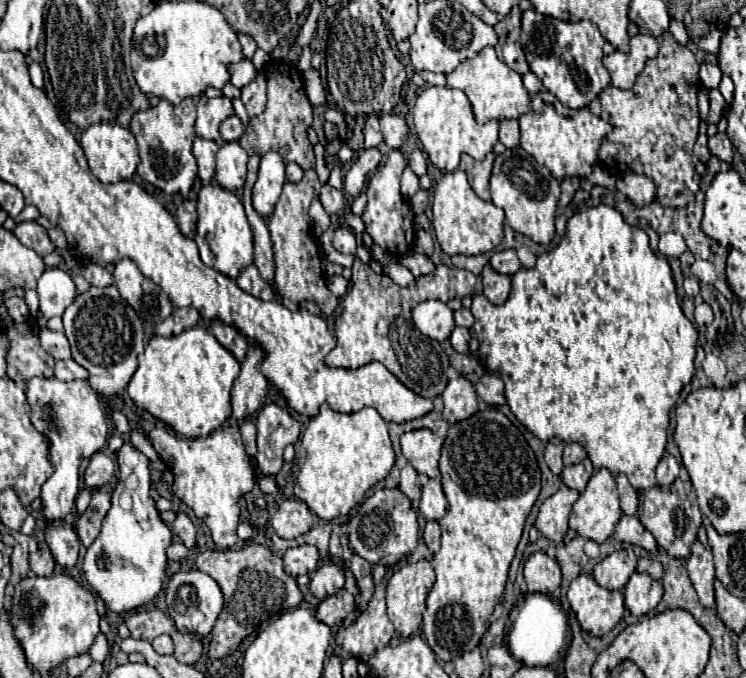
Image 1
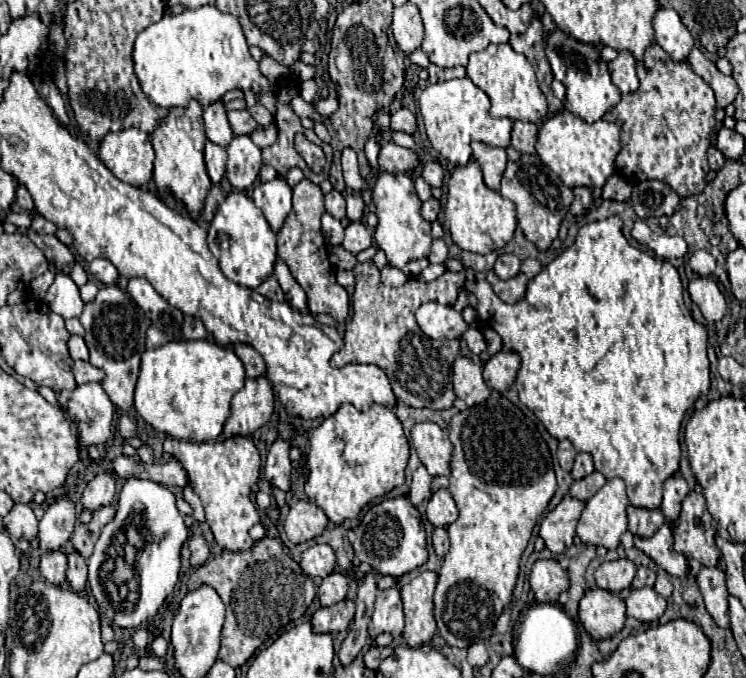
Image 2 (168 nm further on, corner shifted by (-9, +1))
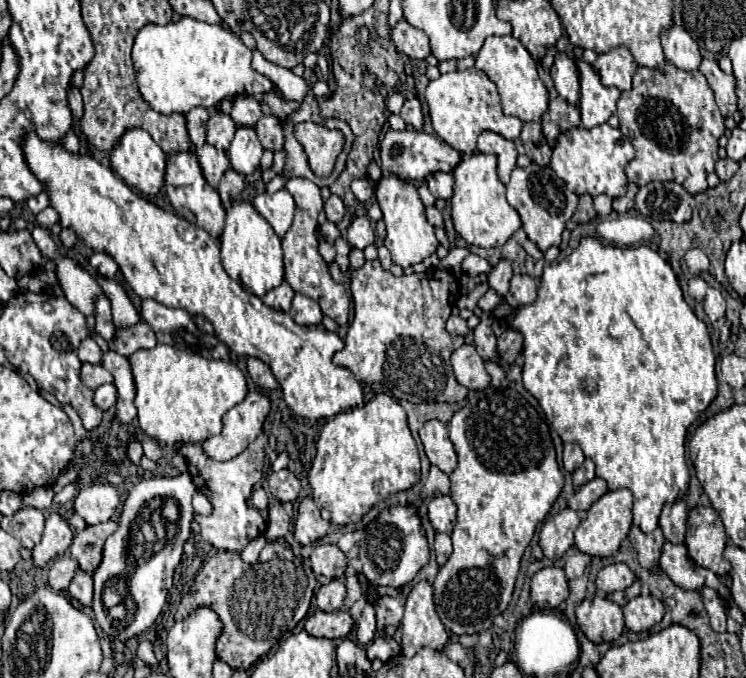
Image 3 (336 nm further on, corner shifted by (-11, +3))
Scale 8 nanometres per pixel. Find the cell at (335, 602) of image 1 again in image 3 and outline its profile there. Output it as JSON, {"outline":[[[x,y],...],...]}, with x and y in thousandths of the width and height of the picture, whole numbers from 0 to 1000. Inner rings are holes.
{"outline":[[[454,897],[454,900],[446,900],[446,903],[433,903],[433,900],[425,900],[422,906],[417,906],[409,917],[409,929],[417,935],[417,938],[425,938],[425,941],[460,941],[468,935],[473,923],[473,912],[465,900]]]}

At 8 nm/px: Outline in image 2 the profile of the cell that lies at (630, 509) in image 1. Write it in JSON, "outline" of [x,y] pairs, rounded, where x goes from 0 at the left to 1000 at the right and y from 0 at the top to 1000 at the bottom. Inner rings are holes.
{"outline":[[[840,746],[840,767],[843,767],[843,785],[849,791],[875,791],[886,773],[891,773],[891,764],[883,752],[862,752],[851,746]]]}

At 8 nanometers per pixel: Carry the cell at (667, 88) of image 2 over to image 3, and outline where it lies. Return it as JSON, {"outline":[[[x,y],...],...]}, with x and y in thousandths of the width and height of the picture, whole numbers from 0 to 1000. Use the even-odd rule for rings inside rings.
{"outline":[[[899,91],[891,94],[891,103],[881,100],[854,100],[849,112],[849,130],[835,136],[827,150],[827,171],[830,171],[830,192],[846,206],[851,218],[851,233],[838,245],[838,257],[843,268],[854,274],[865,274],[867,268],[883,265],[905,265],[910,268],[924,286],[934,286],[948,280],[948,257],[956,254],[961,239],[961,218],[964,201],[972,195],[969,171],[958,153],[953,130],[937,103],[918,106],[902,97]]]}

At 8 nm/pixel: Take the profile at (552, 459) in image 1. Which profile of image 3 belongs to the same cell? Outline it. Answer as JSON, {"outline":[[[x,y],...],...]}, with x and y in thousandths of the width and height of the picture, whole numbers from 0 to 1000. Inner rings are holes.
{"outline":[[[757,655],[757,661],[755,661],[755,690],[757,693],[768,696],[773,687],[782,684],[782,678],[784,678],[784,673],[773,655]]]}

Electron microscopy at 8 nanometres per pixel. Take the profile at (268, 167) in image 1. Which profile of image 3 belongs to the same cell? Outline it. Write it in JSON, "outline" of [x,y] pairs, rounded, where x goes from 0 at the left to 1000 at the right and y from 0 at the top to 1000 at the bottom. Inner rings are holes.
{"outline":[[[374,280],[369,286],[350,283],[342,289],[339,304],[366,333],[371,348],[379,351],[379,345],[387,339],[393,324],[393,310],[395,310],[393,289],[385,280]]]}

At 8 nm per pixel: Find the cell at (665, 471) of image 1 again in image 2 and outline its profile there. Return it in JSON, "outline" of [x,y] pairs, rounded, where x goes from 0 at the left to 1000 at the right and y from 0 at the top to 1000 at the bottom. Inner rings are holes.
{"outline":[[[905,699],[891,711],[886,755],[891,758],[891,767],[894,767],[897,776],[902,776],[902,767],[908,767],[908,761],[913,755],[913,740],[918,737],[921,726],[924,726],[924,717],[913,705],[913,699]]]}

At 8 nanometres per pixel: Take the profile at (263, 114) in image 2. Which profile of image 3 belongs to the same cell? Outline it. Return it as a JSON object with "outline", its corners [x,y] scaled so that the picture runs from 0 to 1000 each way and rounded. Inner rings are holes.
{"outline":[[[353,171],[345,186],[342,186],[342,195],[353,212],[353,218],[361,218],[361,221],[374,221],[379,215],[379,192],[377,192],[377,183],[369,171]]]}

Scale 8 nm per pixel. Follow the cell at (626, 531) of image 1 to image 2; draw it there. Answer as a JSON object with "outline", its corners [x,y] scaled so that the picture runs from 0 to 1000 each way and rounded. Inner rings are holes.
{"outline":[[[889,773],[873,794],[851,794],[851,805],[862,811],[894,847],[921,850],[924,829],[918,820],[902,811],[902,785],[894,773]]]}

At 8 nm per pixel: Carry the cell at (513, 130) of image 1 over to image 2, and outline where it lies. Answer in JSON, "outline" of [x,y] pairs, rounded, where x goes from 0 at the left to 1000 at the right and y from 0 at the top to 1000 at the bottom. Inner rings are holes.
{"outline":[[[688,180],[685,195],[685,215],[696,227],[717,227],[717,209],[720,209],[720,183],[712,180]]]}

